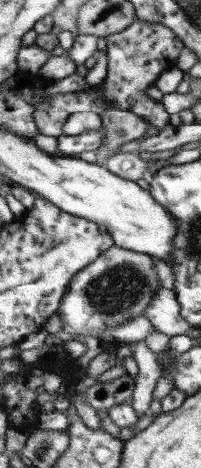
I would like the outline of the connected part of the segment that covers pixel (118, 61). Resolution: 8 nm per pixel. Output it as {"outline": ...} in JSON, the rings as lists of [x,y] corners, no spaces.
{"outline":[[[138,19],[124,31],[105,37],[105,43],[108,49],[108,74],[104,85],[98,89],[90,87],[86,92],[59,94],[42,101],[35,115],[42,135],[58,138],[62,136],[62,127],[72,113],[92,111],[104,115],[104,110],[109,105],[140,114],[149,125],[157,127],[158,132],[171,124],[171,114],[166,111],[163,103],[150,99],[146,95],[146,90],[150,86],[155,86],[163,72],[175,67],[184,49],[184,40],[172,28],[162,23]]]}

